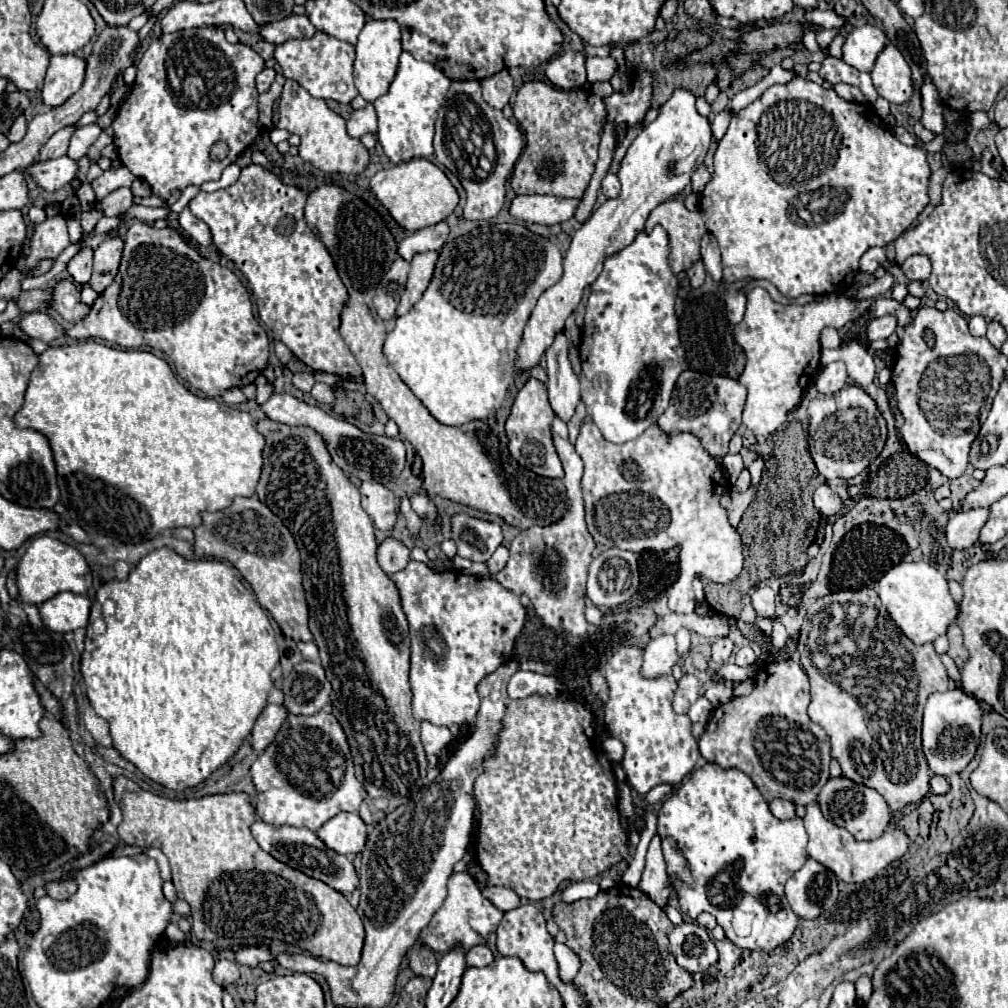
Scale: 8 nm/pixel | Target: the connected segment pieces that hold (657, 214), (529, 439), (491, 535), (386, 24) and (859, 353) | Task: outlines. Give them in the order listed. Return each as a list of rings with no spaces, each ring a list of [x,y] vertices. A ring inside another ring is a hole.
[[[682,199],[660,203],[646,221],[646,231],[660,223],[668,231],[668,265],[672,273],[680,273],[700,261],[700,239],[706,233],[704,219],[698,211],[688,211]]]
[[[530,377],[526,381],[526,385],[518,391],[510,417],[506,421],[506,435],[510,439],[508,449],[510,455],[526,469],[530,469],[532,473],[540,475],[540,477],[564,477],[562,471],[562,463],[556,455],[556,449],[552,445],[552,437],[550,437],[550,423],[554,419],[554,411],[548,403],[548,393],[546,393],[546,385],[534,377]]]
[[[466,513],[452,517],[452,533],[458,555],[476,563],[486,563],[502,543],[502,529],[498,523],[480,521]]]
[[[366,21],[364,29],[358,35],[356,43],[356,61],[354,61],[354,81],[358,93],[366,101],[374,101],[384,91],[388,91],[392,79],[396,77],[396,63],[400,63],[400,25],[396,21]]]
[[[850,341],[842,349],[821,350],[821,365],[826,366],[837,360],[846,363],[848,375],[852,377],[852,381],[856,385],[866,387],[866,385],[870,385],[874,381],[874,359],[868,353],[868,349],[864,345],[860,345],[858,341]]]

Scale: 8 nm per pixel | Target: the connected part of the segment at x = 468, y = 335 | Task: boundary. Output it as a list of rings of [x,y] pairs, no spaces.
[[[480,223],[478,229],[462,235],[462,237],[456,237],[452,241],[448,241],[442,251],[440,251],[440,257],[438,257],[438,263],[436,263],[436,271],[434,271],[434,277],[428,285],[428,289],[424,291],[422,299],[406,313],[406,315],[400,315],[396,319],[396,325],[394,329],[386,335],[386,341],[384,341],[384,355],[388,359],[388,363],[394,367],[394,371],[400,375],[400,379],[410,387],[410,391],[424,403],[424,407],[444,425],[464,425],[464,423],[470,423],[470,421],[476,421],[476,419],[490,419],[496,415],[496,411],[500,409],[502,401],[504,401],[504,395],[514,379],[514,357],[516,357],[516,349],[518,349],[518,343],[522,339],[522,329],[538,301],[538,297],[548,289],[552,287],[554,283],[558,283],[562,277],[562,253],[558,249],[556,243],[552,243],[550,239],[542,239],[540,235],[528,231],[524,225],[518,225],[518,223]]]

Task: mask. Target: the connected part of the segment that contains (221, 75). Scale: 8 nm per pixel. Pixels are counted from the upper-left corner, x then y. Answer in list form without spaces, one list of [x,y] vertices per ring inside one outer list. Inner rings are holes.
[[[198,27],[162,35],[138,57],[136,67],[138,75],[132,91],[112,123],[114,145],[118,147],[120,163],[128,167],[134,177],[144,179],[152,187],[154,195],[168,199],[176,189],[184,191],[188,185],[200,187],[204,181],[218,181],[224,167],[234,163],[260,133],[254,79],[264,69],[264,59],[248,45],[228,43],[220,27]],[[220,139],[228,143],[230,151],[224,161],[214,163],[208,151],[210,145]]]

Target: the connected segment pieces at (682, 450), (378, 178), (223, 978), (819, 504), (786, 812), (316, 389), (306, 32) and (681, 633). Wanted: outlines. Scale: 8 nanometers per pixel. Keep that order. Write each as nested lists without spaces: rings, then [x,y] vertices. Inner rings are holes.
[[[588,421],[582,425],[576,453],[584,461],[582,493],[586,525],[598,545],[628,551],[668,551],[680,547],[679,577],[666,591],[668,607],[678,615],[694,613],[694,577],[710,577],[728,583],[742,571],[742,541],[720,507],[720,495],[728,489],[720,463],[716,463],[690,435],[666,435],[650,425],[638,439],[616,445],[602,437]]]
[[[412,159],[390,169],[378,171],[370,179],[370,189],[376,199],[388,209],[394,221],[406,231],[418,231],[440,221],[446,221],[458,205],[458,193],[450,179],[428,159]]]
[[[220,959],[214,967],[214,981],[220,985],[220,987],[228,987],[230,983],[234,983],[236,979],[240,977],[240,969],[238,969],[238,963],[236,961],[230,961],[230,959]]]
[[[822,483],[822,485],[814,491],[814,507],[816,507],[822,515],[832,517],[832,515],[836,515],[836,513],[842,509],[842,501],[840,501],[838,495],[832,493],[832,489],[830,489],[826,483]]]
[[[772,799],[768,803],[768,807],[770,807],[772,815],[778,817],[778,819],[792,819],[796,815],[794,813],[794,805],[788,803],[788,801],[784,801],[784,799]]]
[[[316,383],[310,393],[318,403],[334,403],[334,389],[324,383]]]
[[[290,15],[276,23],[266,23],[260,27],[260,37],[268,43],[284,43],[292,37],[312,37],[316,27],[308,21],[306,15]]]
[[[681,628],[676,633],[677,651],[679,655],[687,652],[690,646],[690,631],[686,628]]]

